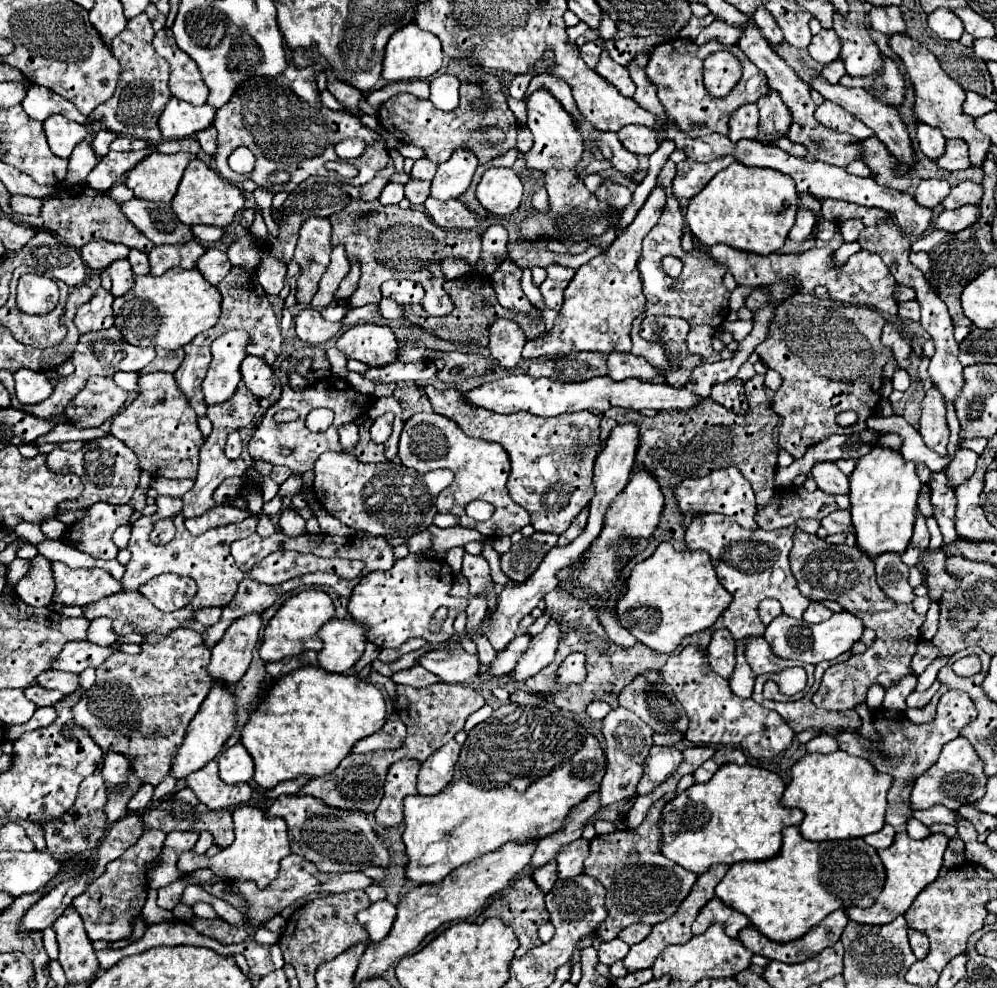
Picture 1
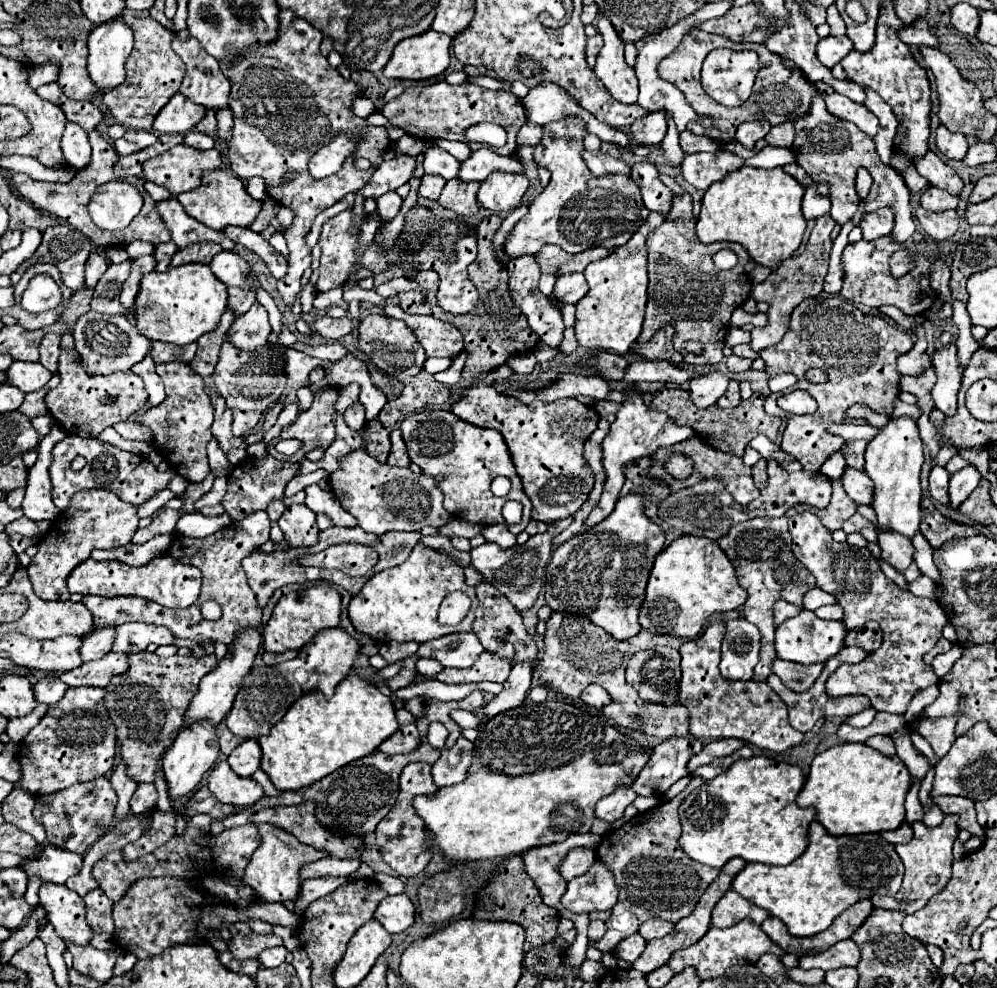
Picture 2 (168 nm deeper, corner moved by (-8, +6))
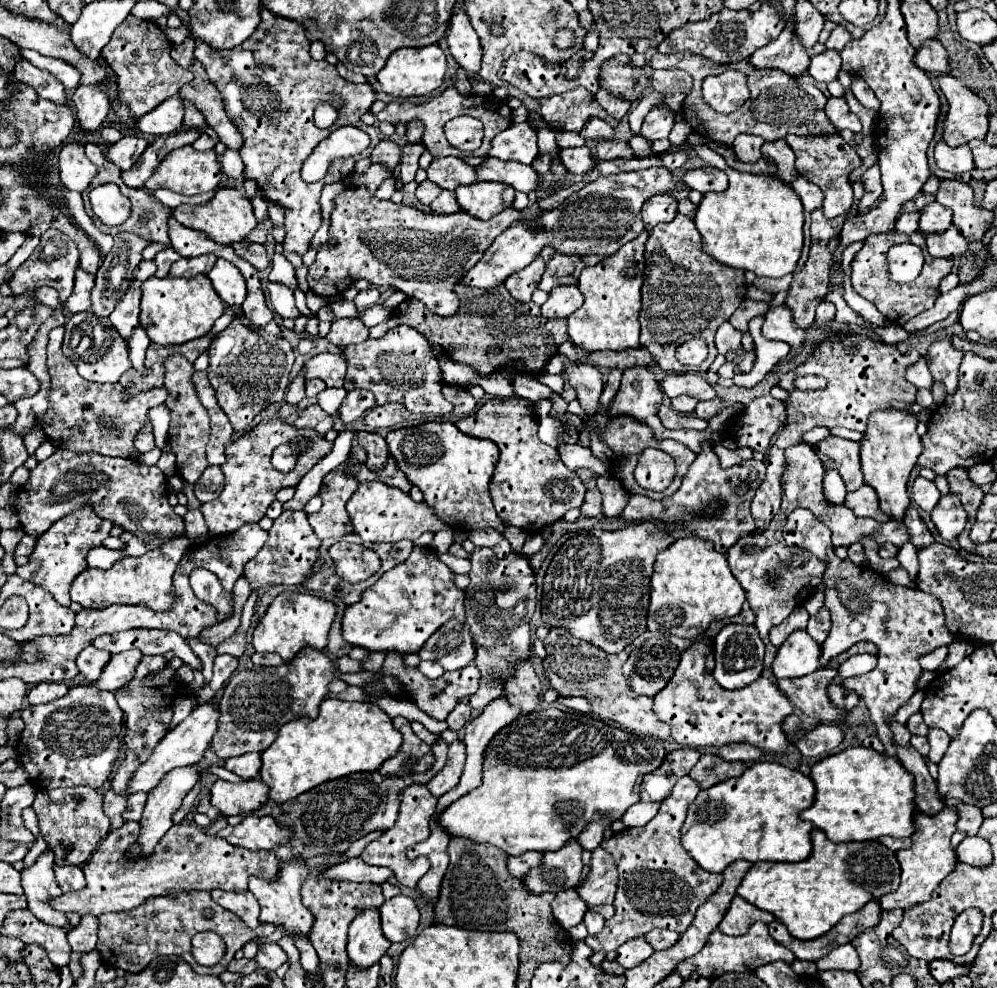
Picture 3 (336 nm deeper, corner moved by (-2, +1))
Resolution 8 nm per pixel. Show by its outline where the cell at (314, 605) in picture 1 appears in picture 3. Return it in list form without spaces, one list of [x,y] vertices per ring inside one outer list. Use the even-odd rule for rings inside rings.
[[[287,590],[271,602],[271,606],[267,608],[265,616],[259,620],[259,624],[253,632],[251,644],[253,644],[255,652],[275,652],[285,662],[289,662],[299,650],[303,650],[307,646],[323,650],[327,646],[327,634],[329,634],[335,614],[337,614],[337,606],[333,602],[317,598],[309,592]]]

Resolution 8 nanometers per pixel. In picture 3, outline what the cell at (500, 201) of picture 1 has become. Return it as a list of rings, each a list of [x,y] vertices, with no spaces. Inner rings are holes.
[[[475,182],[471,186],[459,186],[455,198],[463,212],[489,220],[513,204],[515,190],[501,182]]]

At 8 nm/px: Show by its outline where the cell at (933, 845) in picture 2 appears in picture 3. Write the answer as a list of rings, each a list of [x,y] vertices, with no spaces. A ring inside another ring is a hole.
[[[945,806],[941,812],[929,816],[923,812],[917,812],[915,816],[915,834],[913,838],[913,846],[909,850],[899,850],[897,852],[897,860],[901,864],[901,884],[895,892],[885,894],[879,904],[883,910],[893,910],[893,908],[911,908],[915,904],[921,904],[925,900],[931,898],[933,890],[939,886],[939,882],[951,872],[951,868],[957,866],[957,854],[951,848],[951,836],[957,830],[957,808],[955,806]]]

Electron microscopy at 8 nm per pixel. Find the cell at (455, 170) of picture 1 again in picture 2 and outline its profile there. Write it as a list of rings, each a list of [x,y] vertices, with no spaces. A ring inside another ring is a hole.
[[[477,149],[465,161],[461,161],[461,169],[457,179],[461,181],[485,181],[493,171],[507,173],[523,173],[523,163],[517,157],[501,157],[493,149]]]

